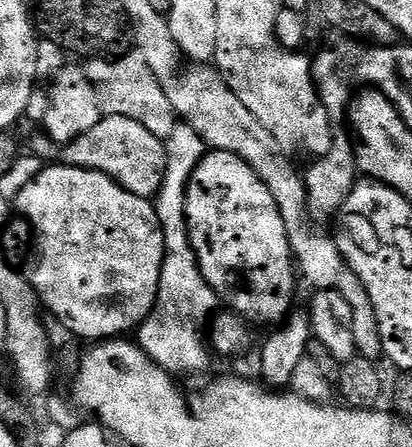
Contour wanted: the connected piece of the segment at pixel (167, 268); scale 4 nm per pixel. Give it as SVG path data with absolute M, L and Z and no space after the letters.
M177 123L173 127L173 135L166 137L165 144L165 179L159 194L153 198L157 219L165 235L165 259L155 306L137 330L137 344L145 356L168 375L203 373L210 367L212 357L204 329L212 314L220 308L221 302L199 270L199 260L193 251L187 230L187 184L209 146L203 142L201 135L197 135L197 131L193 131L193 127L185 123Z

